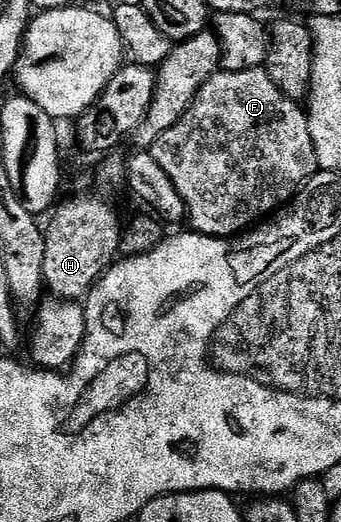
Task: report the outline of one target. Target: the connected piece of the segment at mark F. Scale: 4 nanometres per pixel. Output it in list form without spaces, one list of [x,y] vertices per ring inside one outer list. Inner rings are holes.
[[[263,68],[240,72],[220,70],[208,78],[177,126],[169,126],[169,130],[157,138],[153,155],[185,202],[190,227],[204,236],[220,238],[238,237],[260,218],[270,217],[294,200],[319,168],[306,111],[281,94]]]

